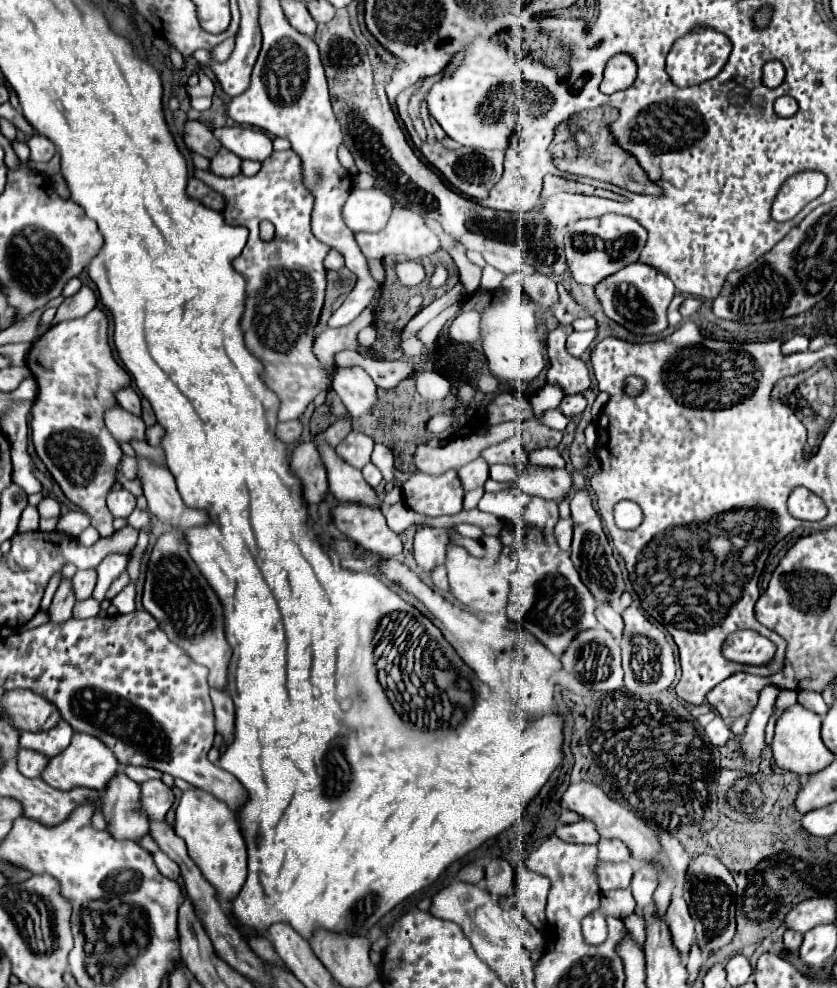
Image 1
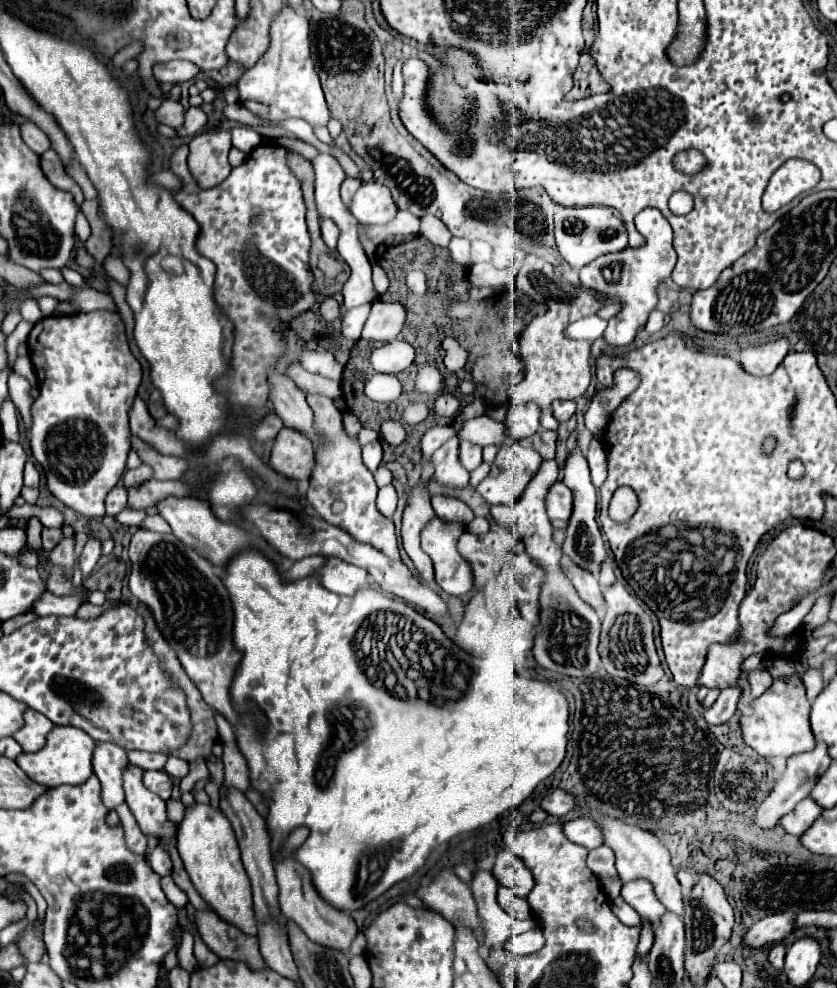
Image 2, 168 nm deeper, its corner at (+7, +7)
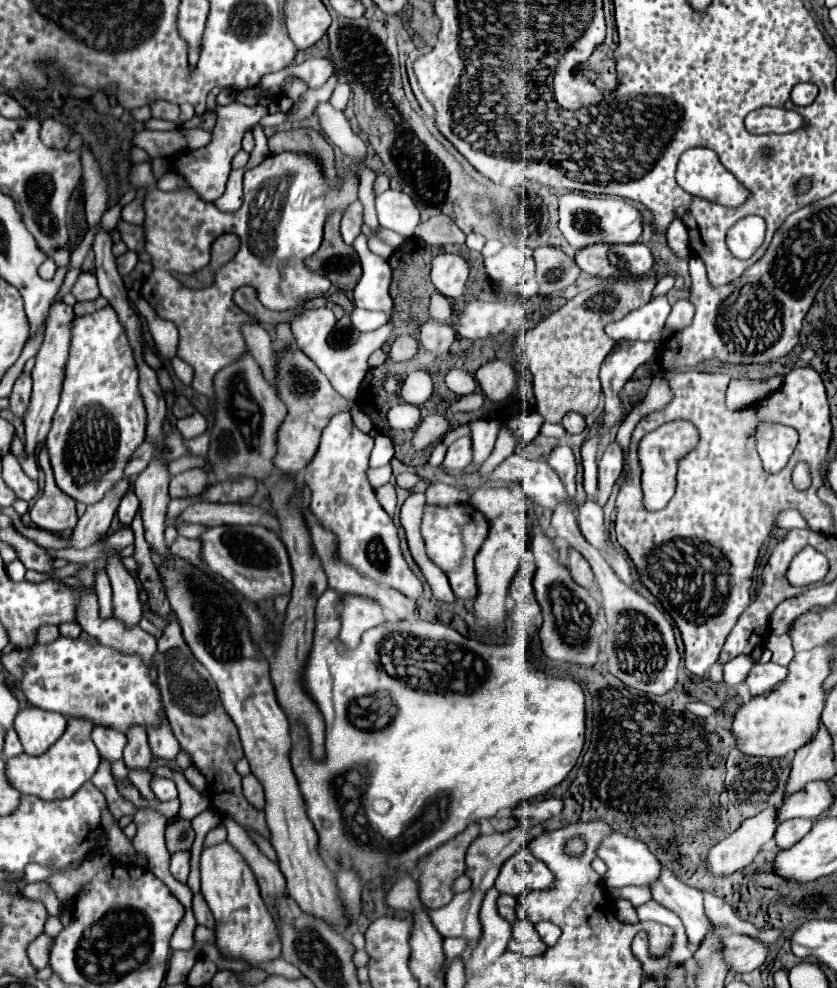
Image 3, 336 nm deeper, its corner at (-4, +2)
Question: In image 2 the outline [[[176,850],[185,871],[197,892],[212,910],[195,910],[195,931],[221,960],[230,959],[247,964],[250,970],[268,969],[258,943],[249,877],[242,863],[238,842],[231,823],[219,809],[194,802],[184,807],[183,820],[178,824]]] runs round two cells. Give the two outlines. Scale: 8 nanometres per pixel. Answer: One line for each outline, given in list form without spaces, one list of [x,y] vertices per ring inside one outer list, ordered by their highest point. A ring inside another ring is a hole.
[[[199,802],[184,807],[175,840],[184,869],[204,901],[227,923],[245,934],[258,936],[259,924],[254,915],[250,880],[231,823],[220,808]]]
[[[195,910],[195,931],[201,934],[202,941],[215,952],[221,960],[230,959],[247,964],[250,970],[263,971],[268,969],[265,959],[262,959],[258,936],[243,933],[241,929],[221,919],[214,910]]]

